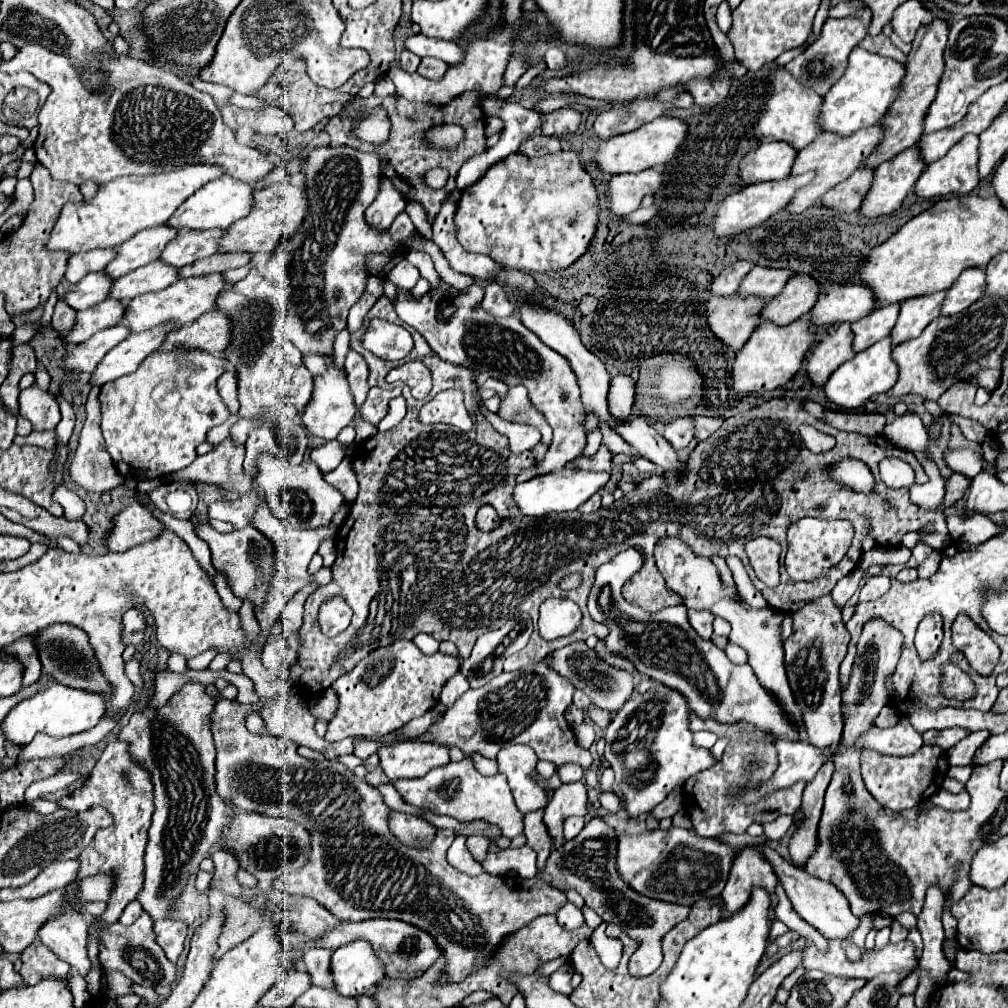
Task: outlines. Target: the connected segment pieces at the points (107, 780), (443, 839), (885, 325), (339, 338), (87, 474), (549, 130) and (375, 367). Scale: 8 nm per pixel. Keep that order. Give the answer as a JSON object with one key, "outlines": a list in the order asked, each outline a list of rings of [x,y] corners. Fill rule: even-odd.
{"outlines":[[[[124,741],[108,743],[106,751],[102,753],[102,757],[96,763],[88,781],[82,783],[82,786],[71,795],[58,799],[58,807],[74,811],[86,811],[92,805],[104,807],[112,817],[112,825],[108,829],[98,831],[90,845],[86,847],[86,851],[82,851],[78,855],[78,861],[80,861],[78,879],[98,875],[98,873],[114,875],[114,887],[110,891],[106,909],[100,915],[100,921],[96,925],[90,925],[90,931],[88,931],[88,955],[92,961],[92,969],[86,973],[88,993],[94,999],[102,999],[104,993],[102,993],[102,981],[100,981],[102,967],[98,961],[98,947],[100,947],[98,925],[116,923],[120,913],[124,911],[124,907],[138,897],[138,893],[142,889],[142,867],[144,867],[144,849],[148,843],[148,827],[150,827],[150,817],[154,813],[150,773],[132,761],[132,757],[128,755],[128,745]],[[72,799],[76,799],[76,801],[72,801]]],[[[218,699],[214,711],[210,715],[210,731],[214,733],[216,743],[216,791],[226,799],[234,809],[254,811],[268,817],[286,817],[298,821],[310,831],[310,863],[300,871],[290,875],[280,875],[274,881],[278,891],[296,893],[304,897],[312,897],[322,907],[332,911],[340,921],[364,921],[374,917],[398,919],[410,923],[428,935],[438,939],[438,947],[442,947],[442,955],[446,959],[442,967],[442,975],[438,977],[438,985],[444,983],[460,983],[466,975],[472,975],[480,967],[488,963],[488,959],[496,953],[500,943],[514,931],[528,925],[532,919],[548,913],[556,913],[564,903],[566,895],[552,889],[542,877],[522,879],[518,875],[476,875],[470,877],[458,869],[454,869],[446,861],[446,849],[454,841],[452,829],[438,829],[430,847],[414,849],[406,847],[402,841],[394,841],[394,835],[388,827],[390,809],[384,805],[382,795],[368,779],[356,777],[350,769],[346,769],[340,761],[310,761],[296,753],[296,743],[288,739],[254,735],[246,729],[244,717],[248,711],[261,712],[263,703],[242,705],[238,701]]],[[[886,305],[866,317],[862,317],[860,321],[852,323],[852,333],[854,333],[854,341],[852,341],[852,351],[864,351],[866,347],[874,345],[878,339],[884,339],[890,335],[896,319],[898,319],[898,309],[900,305]]],[[[344,327],[344,329],[336,335],[336,339],[334,339],[336,361],[338,361],[338,365],[342,365],[342,367],[344,367],[344,357],[346,357],[346,353],[348,353],[348,339],[350,339],[348,327]]],[[[92,387],[90,391],[90,397],[88,397],[88,403],[86,403],[86,423],[84,423],[84,429],[82,429],[82,435],[80,435],[80,445],[76,449],[76,455],[70,463],[70,479],[76,481],[78,485],[82,485],[86,491],[108,491],[108,489],[114,489],[118,485],[124,483],[124,477],[118,475],[118,469],[114,467],[110,455],[106,455],[106,447],[104,447],[104,439],[100,435],[100,405],[98,405],[98,393],[100,389],[98,387]]],[[[564,107],[564,109],[556,109],[552,113],[544,115],[542,121],[542,135],[568,135],[574,133],[580,125],[580,113],[572,107]]],[[[362,349],[360,351],[360,355],[364,357],[364,361],[366,361],[366,365],[368,365],[368,369],[370,369],[370,385],[372,387],[388,387],[388,383],[386,383],[386,373],[390,371],[390,369],[394,369],[396,365],[400,365],[400,363],[396,363],[396,361],[384,361],[384,359],[378,359],[378,357],[374,357],[372,353],[368,353],[366,349]]]]}

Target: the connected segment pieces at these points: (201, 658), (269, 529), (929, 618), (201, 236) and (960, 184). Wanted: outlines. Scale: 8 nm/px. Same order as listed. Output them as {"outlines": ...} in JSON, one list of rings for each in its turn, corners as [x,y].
{"outlines":[[[[210,649],[206,653],[200,653],[200,655],[192,657],[192,659],[188,659],[188,669],[198,669],[198,671],[200,669],[206,669],[214,657],[216,657],[216,651],[214,649]]],[[[258,503],[258,511],[254,513],[254,519],[252,519],[252,527],[258,529],[272,545],[274,545],[274,573],[268,581],[268,593],[272,593],[272,589],[276,589],[276,593],[280,591],[282,595],[286,595],[286,599],[290,599],[296,591],[300,591],[310,579],[308,579],[308,563],[312,559],[312,555],[318,551],[320,543],[324,539],[330,539],[336,535],[336,527],[334,525],[328,525],[328,527],[322,527],[320,531],[298,531],[294,527],[290,527],[288,523],[282,523],[280,519],[276,519],[268,505],[266,503]]],[[[938,613],[926,615],[916,631],[916,649],[920,659],[932,659],[942,641],[942,617]]],[[[186,231],[176,235],[160,255],[160,261],[172,267],[184,267],[218,251],[218,241],[224,231]]],[[[966,135],[954,147],[950,147],[950,151],[942,159],[930,163],[922,171],[920,179],[916,181],[914,193],[922,199],[936,199],[936,197],[944,197],[944,195],[950,195],[950,193],[966,195],[976,185],[978,185],[978,137]]]]}

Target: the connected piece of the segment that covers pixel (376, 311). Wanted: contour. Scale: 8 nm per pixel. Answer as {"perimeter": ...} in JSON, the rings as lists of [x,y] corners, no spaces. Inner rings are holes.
{"perimeter":[[[380,297],[380,299],[376,301],[376,305],[368,311],[368,315],[366,315],[362,327],[366,329],[366,327],[368,327],[368,321],[374,319],[374,317],[380,317],[380,319],[386,319],[386,321],[400,323],[400,319],[398,319],[398,315],[396,315],[396,311],[394,311],[394,307],[392,307],[392,303],[390,303],[388,297]]]}

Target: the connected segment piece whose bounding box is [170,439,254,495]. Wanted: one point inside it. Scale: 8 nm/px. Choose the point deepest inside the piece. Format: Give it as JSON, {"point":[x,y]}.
{"point":[222,466]}

